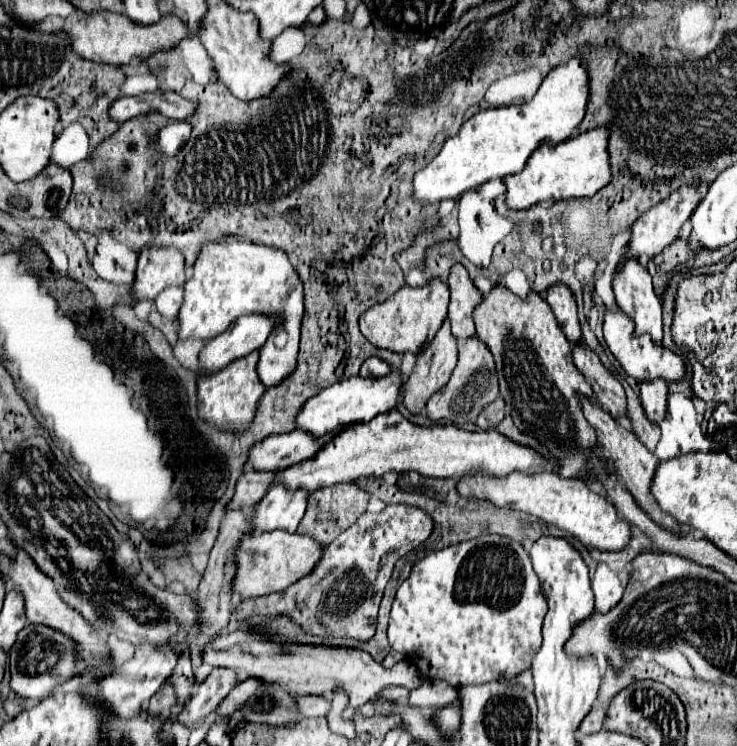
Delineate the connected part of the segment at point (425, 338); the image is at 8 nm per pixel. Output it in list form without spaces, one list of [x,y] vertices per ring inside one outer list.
[[[432,278],[424,286],[402,286],[384,304],[372,306],[360,316],[362,334],[378,348],[388,348],[392,352],[420,352],[432,342],[440,330],[448,312],[448,284],[440,278]]]

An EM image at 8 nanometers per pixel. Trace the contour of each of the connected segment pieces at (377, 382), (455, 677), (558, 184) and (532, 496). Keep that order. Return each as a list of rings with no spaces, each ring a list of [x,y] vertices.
[[[394,370],[382,378],[352,376],[342,382],[334,382],[334,384],[322,388],[312,398],[308,398],[306,404],[296,412],[294,422],[300,430],[312,434],[314,438],[322,438],[326,434],[340,432],[342,428],[346,428],[350,424],[370,422],[374,416],[388,412],[390,408],[396,406],[400,386],[402,386],[402,372],[394,372]]]
[[[482,534],[472,544],[454,544],[418,560],[410,576],[396,592],[388,640],[390,646],[408,656],[424,678],[442,678],[454,688],[468,684],[486,684],[500,674],[518,676],[530,668],[532,654],[542,644],[542,620],[548,612],[546,598],[540,590],[540,580],[532,570],[532,562],[526,550],[518,542],[500,534]]]
[[[594,128],[556,146],[542,146],[532,152],[524,170],[504,178],[506,206],[512,210],[530,208],[544,200],[568,200],[592,196],[610,182],[610,164],[606,152],[606,128]]]
[[[472,472],[470,476],[460,478],[458,490],[462,492],[462,496],[486,498],[498,508],[526,512],[548,524],[554,524],[556,528],[564,530],[568,536],[580,540],[586,548],[592,550],[598,548],[602,552],[606,550],[618,552],[626,548],[632,538],[630,524],[624,518],[618,518],[616,508],[604,496],[590,490],[588,482],[580,478],[562,478],[554,472],[542,472],[542,474],[512,472],[506,478],[490,478],[488,474]]]

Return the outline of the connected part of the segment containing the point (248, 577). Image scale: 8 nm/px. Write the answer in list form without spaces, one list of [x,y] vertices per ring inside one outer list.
[[[282,530],[266,532],[266,534],[246,534],[240,538],[236,550],[234,550],[234,580],[232,580],[232,592],[240,594],[242,600],[264,596],[270,592],[286,590],[292,580],[298,580],[298,576],[306,576],[310,568],[318,562],[318,556],[322,554],[320,544],[314,542],[310,536],[290,534]]]

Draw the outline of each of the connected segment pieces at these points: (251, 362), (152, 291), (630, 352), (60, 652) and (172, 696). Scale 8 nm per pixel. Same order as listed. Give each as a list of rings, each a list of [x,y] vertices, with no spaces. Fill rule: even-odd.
[[[252,352],[244,358],[234,360],[234,364],[228,364],[226,368],[210,374],[210,376],[200,376],[200,394],[198,394],[198,416],[204,422],[212,422],[216,428],[226,430],[226,432],[246,432],[250,428],[250,422],[256,416],[258,402],[264,394],[264,384],[256,374],[256,362],[258,362],[258,352]]]
[[[146,246],[142,248],[138,256],[138,268],[136,268],[136,278],[132,284],[132,302],[142,302],[142,300],[154,300],[164,288],[168,286],[182,286],[186,282],[184,276],[184,256],[176,248],[156,248],[156,246]]]
[[[606,312],[604,314],[604,338],[606,338],[612,354],[618,358],[618,362],[626,370],[626,374],[638,382],[650,382],[650,380],[662,378],[668,384],[672,384],[672,382],[680,382],[686,376],[686,366],[684,366],[682,358],[668,348],[654,346],[650,334],[636,336],[632,320],[628,316],[624,316],[622,312],[616,312],[616,314]]]
[[[28,622],[8,652],[10,674],[12,674],[10,688],[22,698],[30,698],[36,702],[42,700],[50,690],[54,690],[56,686],[62,686],[70,678],[74,678],[74,670],[78,664],[78,660],[74,658],[76,656],[74,646],[76,644],[72,644],[72,640],[68,636],[64,636],[62,632],[42,626],[42,624]]]
[[[166,680],[162,686],[160,686],[160,690],[158,690],[158,694],[154,694],[154,702],[148,706],[148,716],[150,718],[160,718],[162,716],[162,720],[168,720],[170,718],[170,710],[176,706],[176,688],[174,688],[174,684],[170,682],[170,680]]]

